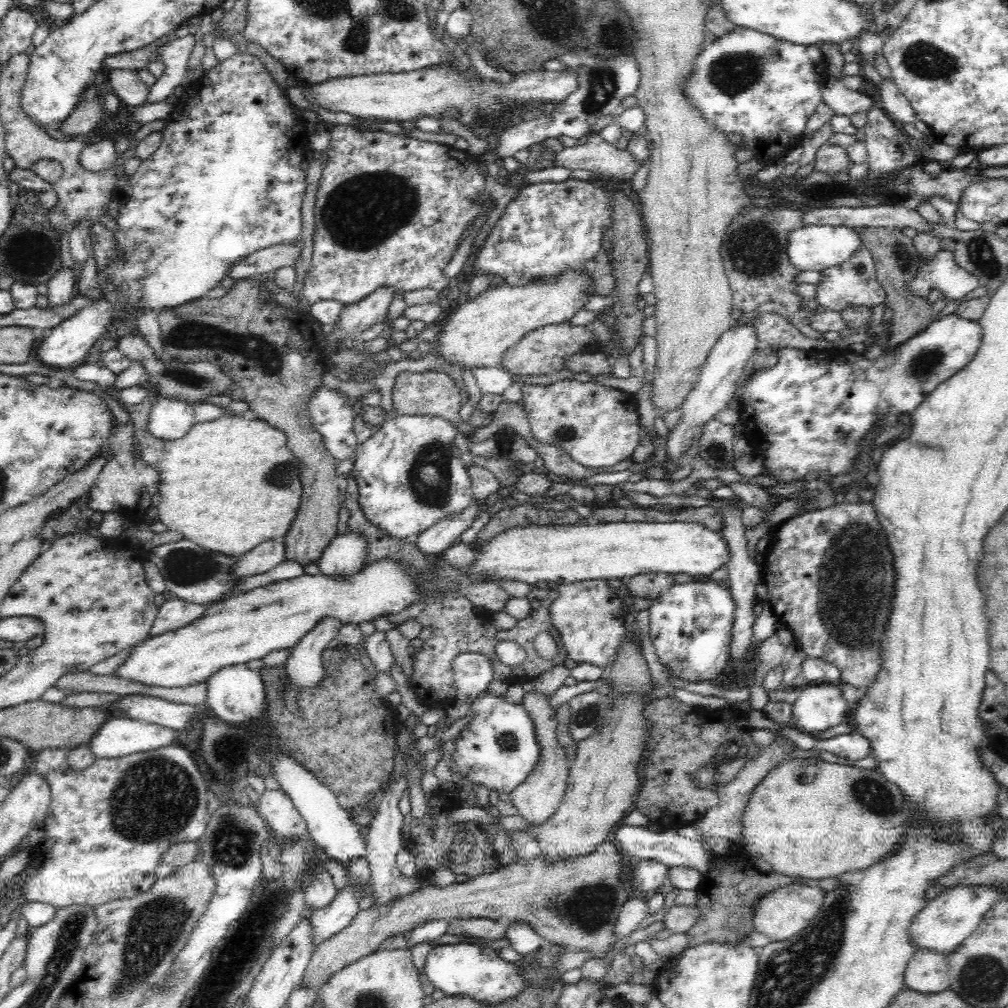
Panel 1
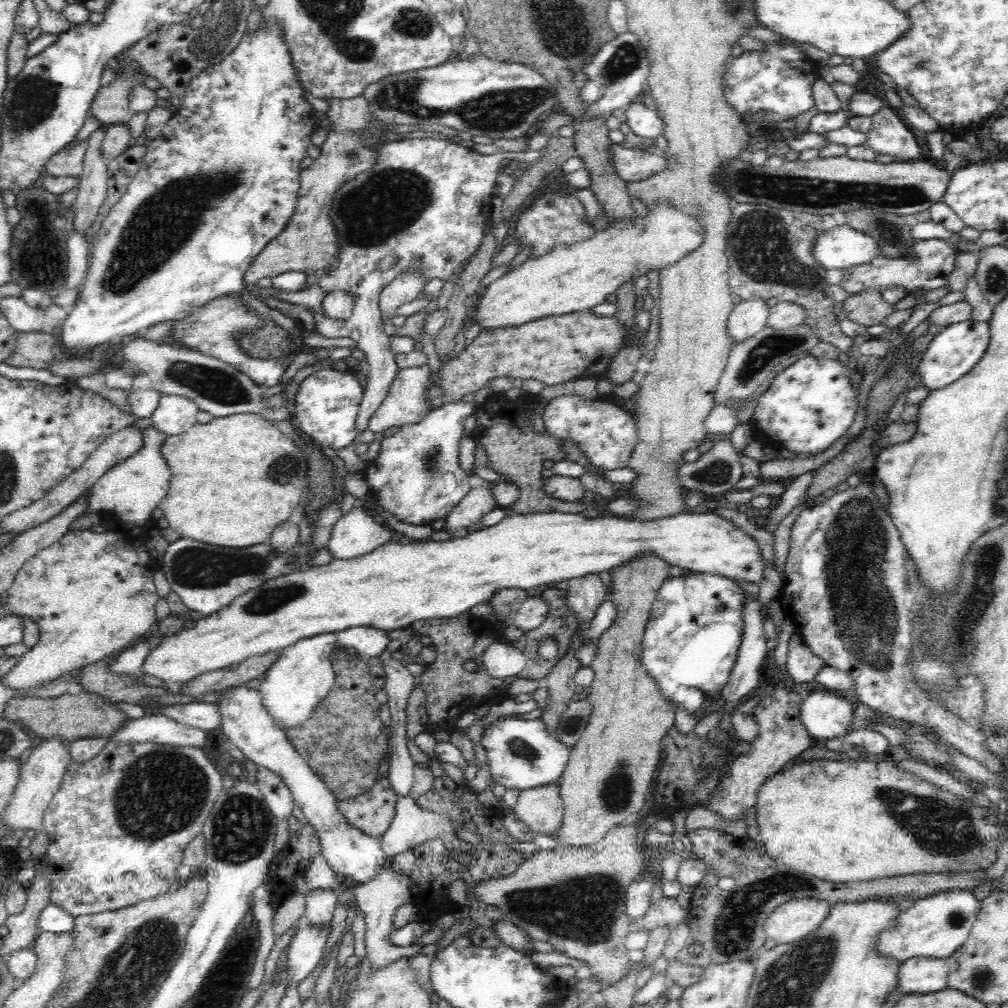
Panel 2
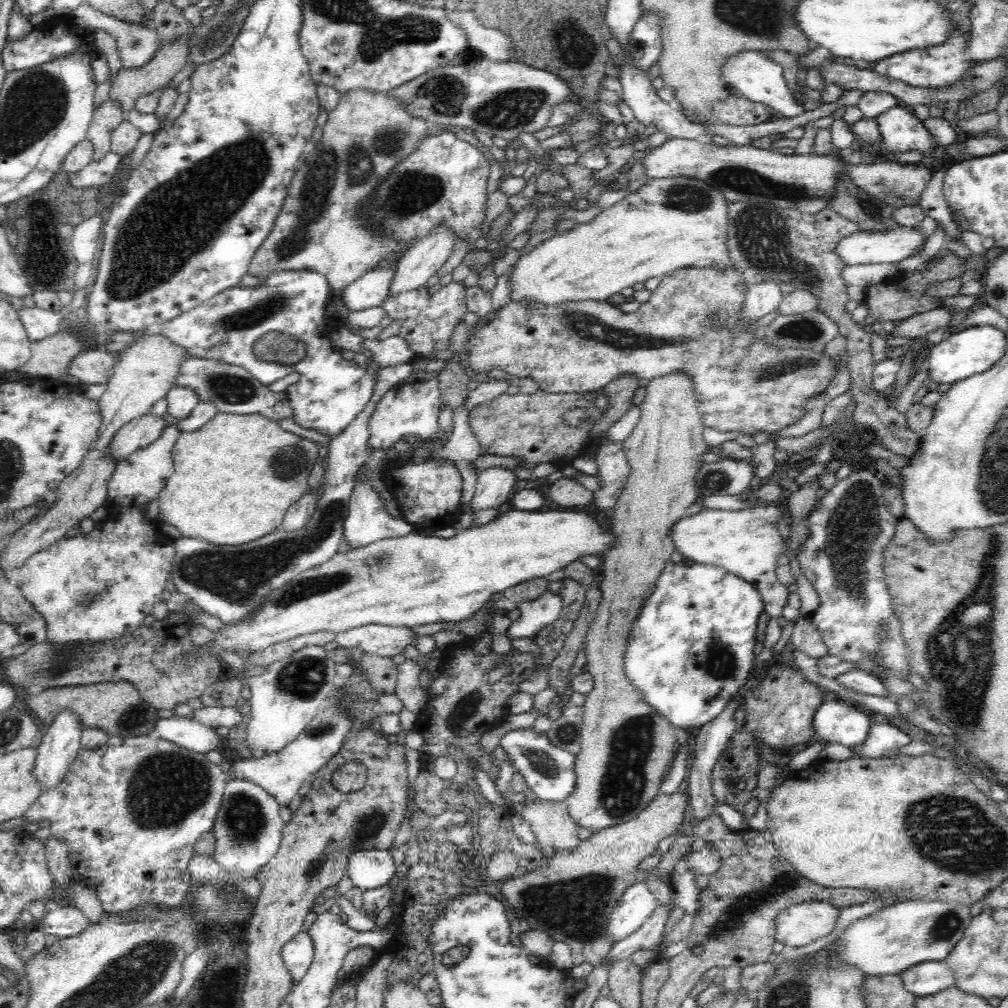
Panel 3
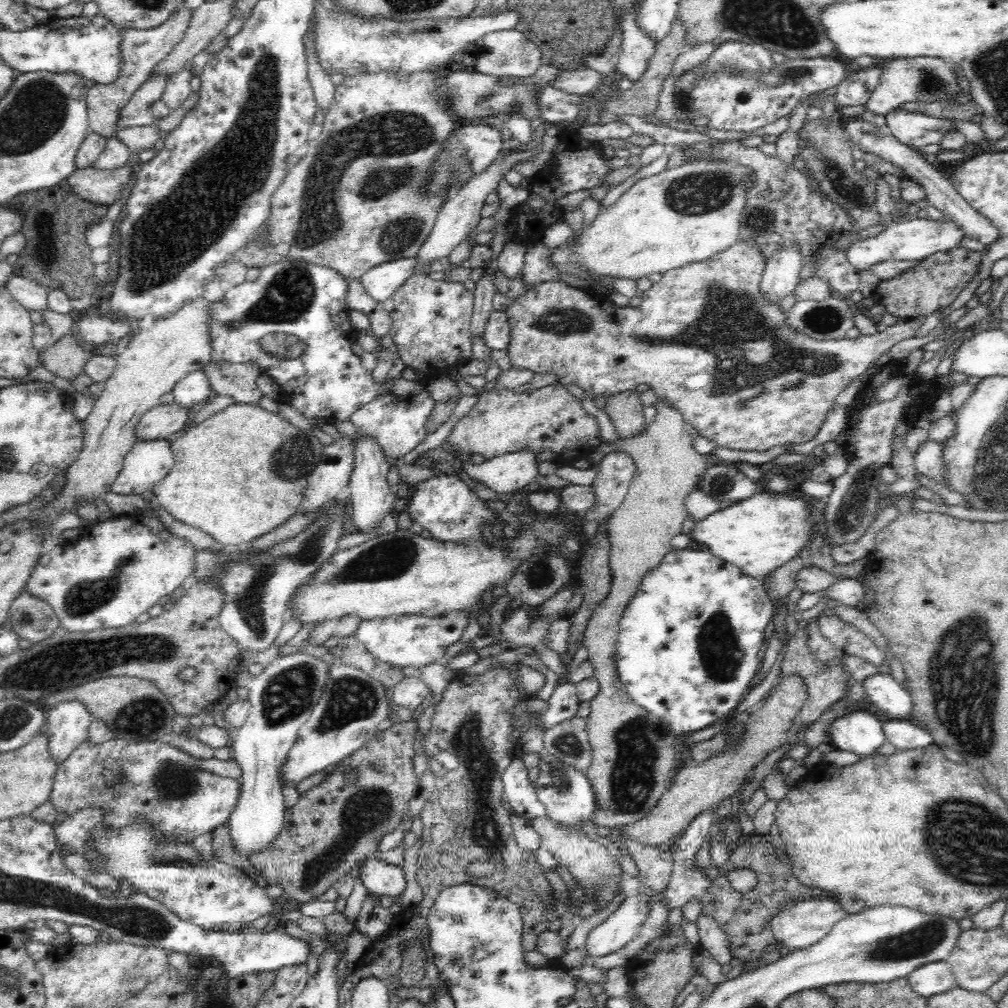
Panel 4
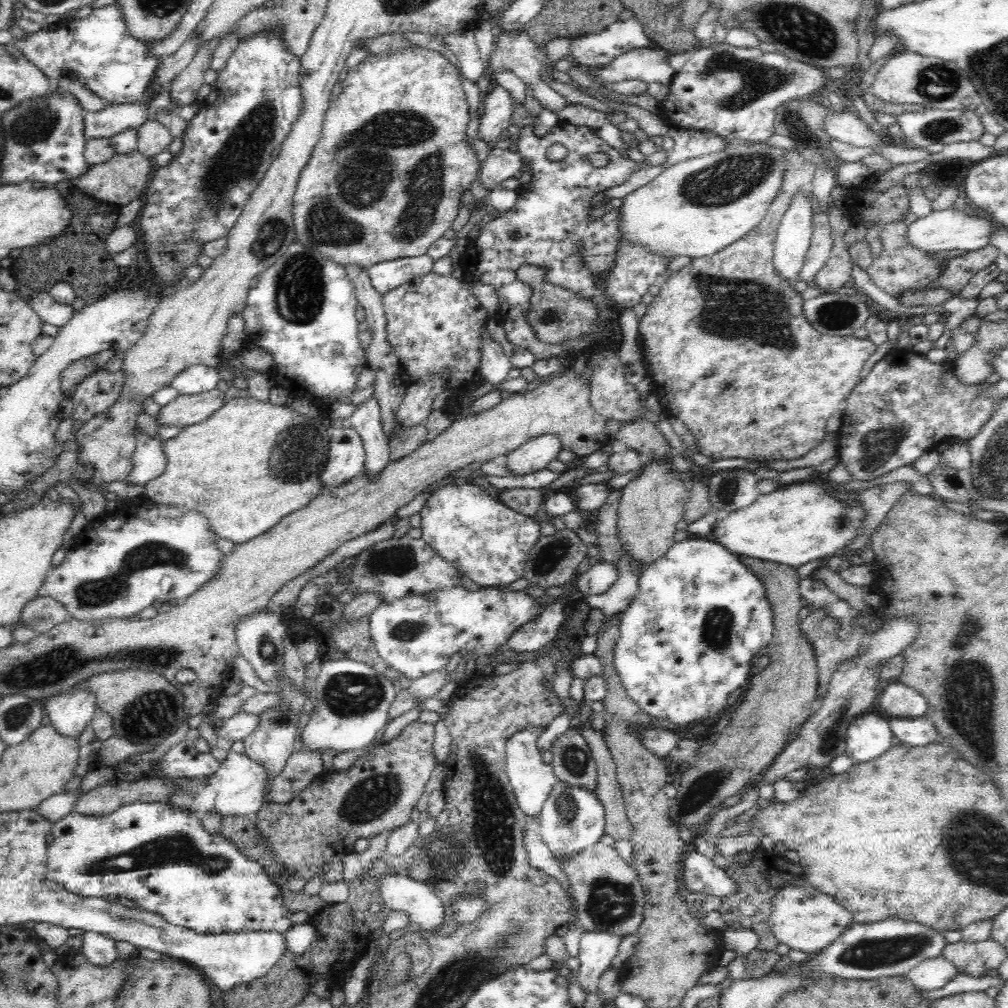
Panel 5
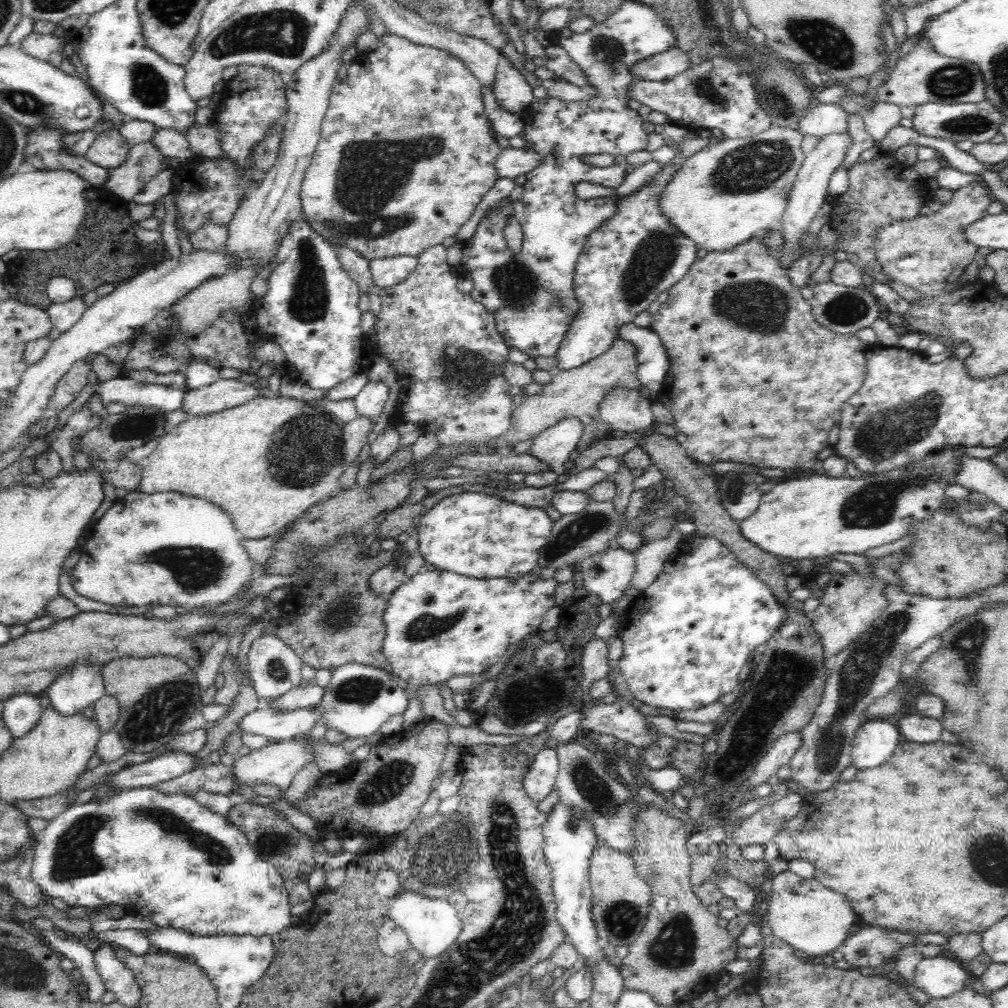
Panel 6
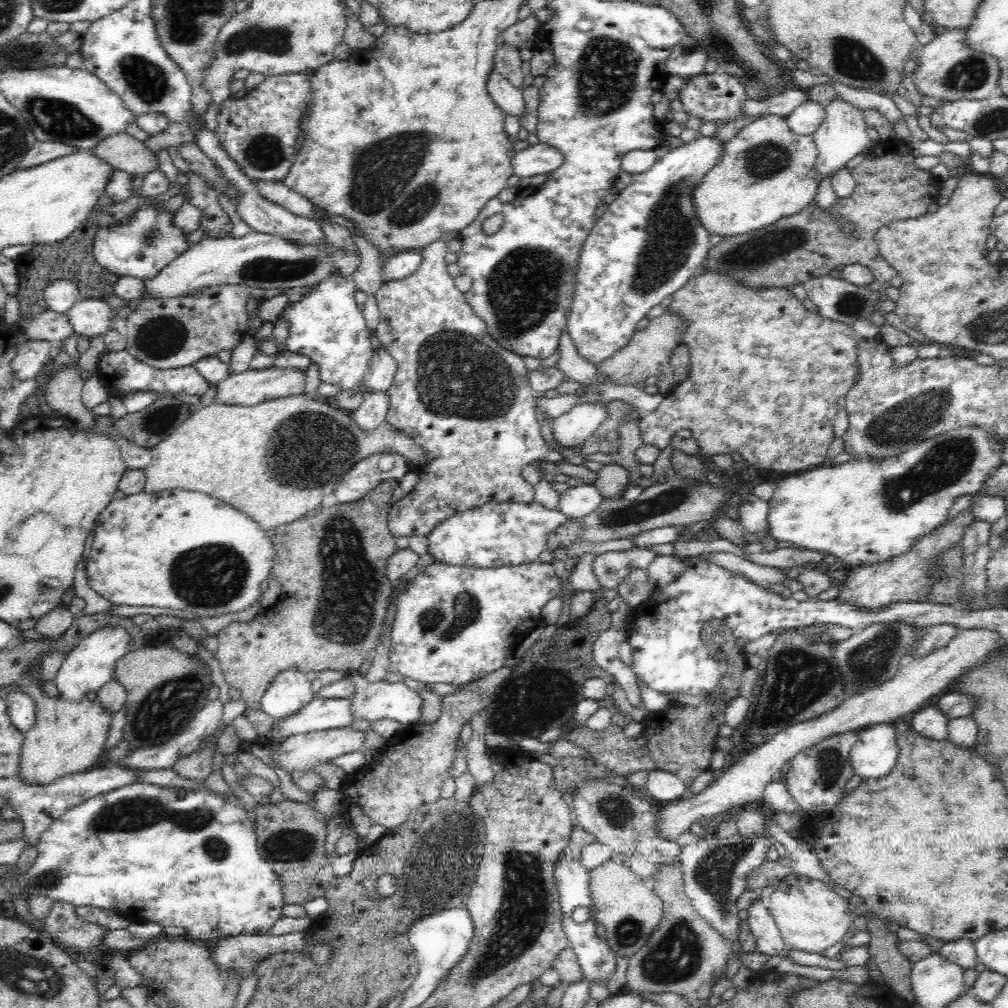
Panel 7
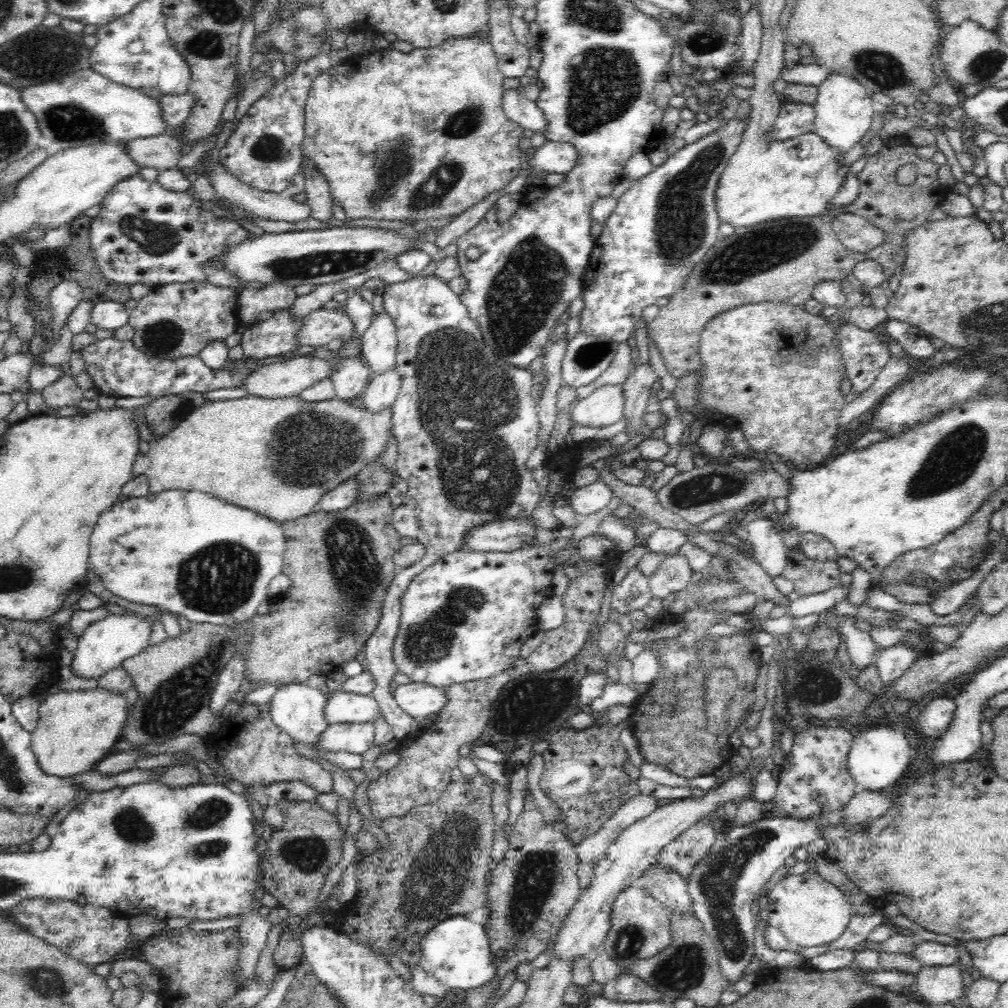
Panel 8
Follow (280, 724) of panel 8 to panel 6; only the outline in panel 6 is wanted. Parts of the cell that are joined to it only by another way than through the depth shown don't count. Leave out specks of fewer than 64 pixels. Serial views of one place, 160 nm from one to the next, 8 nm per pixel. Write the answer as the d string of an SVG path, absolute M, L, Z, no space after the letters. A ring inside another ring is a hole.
M261 634L255 638L247 652L248 678L256 698L276 698L300 684L301 658L281 638L273 634Z

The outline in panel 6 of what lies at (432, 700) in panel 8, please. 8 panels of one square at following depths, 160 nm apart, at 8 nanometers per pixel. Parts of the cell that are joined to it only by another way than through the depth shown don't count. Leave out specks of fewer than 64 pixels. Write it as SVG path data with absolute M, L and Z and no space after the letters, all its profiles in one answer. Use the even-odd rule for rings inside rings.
M356 662L342 664L331 671L328 684L318 704L324 728L334 729L346 738L371 737L394 714L403 714L406 708L406 690L398 685L392 673Z

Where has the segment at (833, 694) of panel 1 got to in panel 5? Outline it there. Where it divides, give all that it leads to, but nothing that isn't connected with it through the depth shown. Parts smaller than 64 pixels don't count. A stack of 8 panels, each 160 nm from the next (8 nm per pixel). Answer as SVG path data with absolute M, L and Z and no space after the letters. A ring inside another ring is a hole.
M862 714L852 720L846 728L846 750L845 752L853 758L855 764L868 762L884 754L892 746L892 731L888 721L874 714Z

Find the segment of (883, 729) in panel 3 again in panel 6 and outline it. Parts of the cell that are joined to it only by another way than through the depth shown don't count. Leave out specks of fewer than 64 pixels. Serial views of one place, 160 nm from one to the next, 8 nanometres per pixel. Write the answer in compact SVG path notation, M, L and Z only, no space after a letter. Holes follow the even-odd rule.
M920 714L898 718L900 718L900 722L895 725L898 727L899 733L904 734L909 741L924 744L940 740L943 728L939 719Z

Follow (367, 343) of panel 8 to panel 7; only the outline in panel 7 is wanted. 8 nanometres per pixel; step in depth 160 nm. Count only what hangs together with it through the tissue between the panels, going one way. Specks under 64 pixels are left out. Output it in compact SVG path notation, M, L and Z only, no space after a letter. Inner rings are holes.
M378 350L370 360L370 366L364 373L364 392L368 394L387 394L393 384L393 376L397 363L388 355L386 350Z

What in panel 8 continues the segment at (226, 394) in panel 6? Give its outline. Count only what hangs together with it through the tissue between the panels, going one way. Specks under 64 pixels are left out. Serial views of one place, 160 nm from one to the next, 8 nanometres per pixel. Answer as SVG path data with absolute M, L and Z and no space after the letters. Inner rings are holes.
M300 356L284 362L263 365L255 372L248 374L247 378L236 388L247 393L247 397L264 398L265 400L280 400L299 396L306 388L310 388L319 382L329 378L328 374L333 372L333 362L318 360L312 356Z

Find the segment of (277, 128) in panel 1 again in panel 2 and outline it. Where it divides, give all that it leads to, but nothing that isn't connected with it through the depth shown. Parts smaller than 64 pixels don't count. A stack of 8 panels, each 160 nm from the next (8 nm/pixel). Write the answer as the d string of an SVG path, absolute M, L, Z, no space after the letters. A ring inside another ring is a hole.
M274 25L267 29L259 28L254 34L244 34L237 47L218 66L205 68L191 80L182 104L171 115L160 136L147 144L139 171L130 181L122 198L106 215L98 237L91 241L92 250L86 278L74 305L69 309L68 317L60 324L60 343L65 351L94 349L113 337L130 339L152 325L185 317L212 299L224 297L228 292L244 290L244 272L262 249L286 228L297 207L302 172L300 162L307 157L306 150L315 132L314 125L318 123L314 107L302 95L302 87L294 67L290 65L290 53L280 37L278 27Z

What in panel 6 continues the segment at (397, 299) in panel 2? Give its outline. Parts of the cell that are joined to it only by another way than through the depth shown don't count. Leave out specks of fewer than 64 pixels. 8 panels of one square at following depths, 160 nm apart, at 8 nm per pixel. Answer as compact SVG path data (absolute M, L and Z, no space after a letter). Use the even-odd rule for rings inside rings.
M513 147L501 148L500 154L494 160L494 171L498 178L514 179L520 174L532 170L534 166L538 166L540 155L526 147L515 149Z

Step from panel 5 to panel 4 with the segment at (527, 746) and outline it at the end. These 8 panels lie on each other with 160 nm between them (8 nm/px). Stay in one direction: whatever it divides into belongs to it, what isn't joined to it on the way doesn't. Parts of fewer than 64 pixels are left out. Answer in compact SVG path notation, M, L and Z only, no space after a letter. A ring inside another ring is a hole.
M573 682L560 683L547 700L547 707L537 724L548 728L572 718L578 710L581 700L577 695L576 684ZM514 758L502 775L503 797L510 801L510 814L531 821L546 814L544 804L537 798L535 783L528 781L526 767Z

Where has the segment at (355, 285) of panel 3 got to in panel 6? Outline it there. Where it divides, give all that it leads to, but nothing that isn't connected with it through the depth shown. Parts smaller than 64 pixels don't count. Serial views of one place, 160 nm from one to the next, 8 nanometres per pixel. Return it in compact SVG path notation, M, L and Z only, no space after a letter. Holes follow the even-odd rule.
M393 256L371 260L369 269L373 283L378 290L400 284L411 272L414 272L418 261L417 256Z

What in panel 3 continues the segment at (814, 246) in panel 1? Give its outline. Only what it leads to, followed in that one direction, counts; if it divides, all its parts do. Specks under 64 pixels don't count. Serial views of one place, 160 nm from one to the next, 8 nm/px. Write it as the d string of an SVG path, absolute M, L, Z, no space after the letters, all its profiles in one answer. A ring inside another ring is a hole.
M905 227L885 233L859 230L840 238L840 242L834 248L834 255L838 257L840 263L850 266L855 264L894 264L894 262L908 258L912 252L916 252L918 246L925 244L927 239L928 237L920 231Z

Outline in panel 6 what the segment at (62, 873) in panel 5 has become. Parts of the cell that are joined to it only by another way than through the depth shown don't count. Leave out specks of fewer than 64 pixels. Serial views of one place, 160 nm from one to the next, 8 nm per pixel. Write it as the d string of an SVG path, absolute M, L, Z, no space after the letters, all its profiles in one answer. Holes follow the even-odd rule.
M152 787L122 789L119 793L116 793L116 796L100 801L100 804L97 804L96 801L88 801L85 804L74 803L58 818L50 820L46 830L44 830L44 836L36 844L31 876L46 896L56 896L69 906L95 908L104 906L104 904L122 904L122 906L125 906L126 914L138 912L142 916L148 916L157 926L177 928L195 936L266 935L272 937L274 934L293 926L290 920L292 915L290 915L291 906L290 901L288 901L288 891L286 891L280 874L272 864L258 857L258 853L250 847L241 830L228 823L226 818L213 814L208 808L200 805L192 796L183 796L182 793L165 796L164 793L158 793Z

